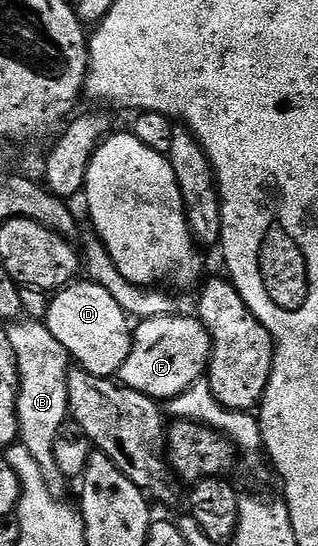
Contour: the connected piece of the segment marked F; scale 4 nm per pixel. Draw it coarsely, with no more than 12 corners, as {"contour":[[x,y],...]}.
{"contour":[[194,314],[140,320],[118,382],[168,401],[208,370]]}

